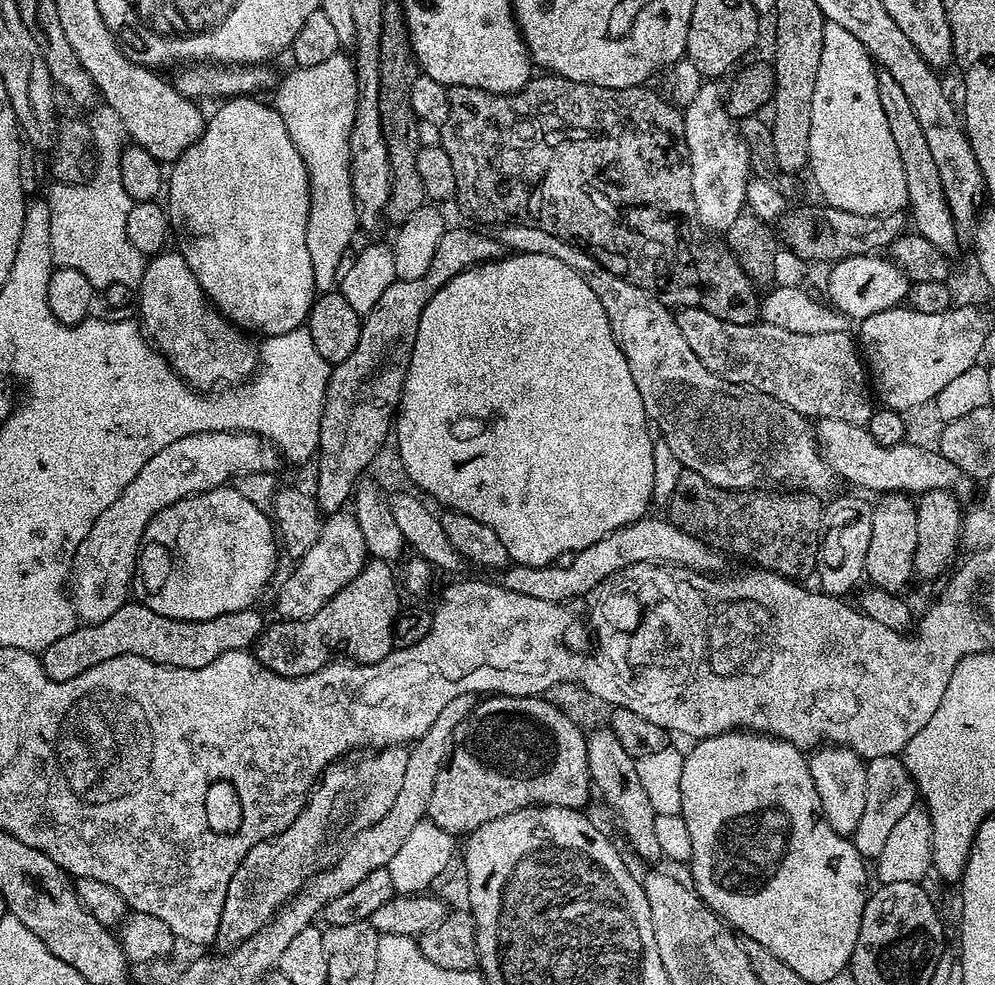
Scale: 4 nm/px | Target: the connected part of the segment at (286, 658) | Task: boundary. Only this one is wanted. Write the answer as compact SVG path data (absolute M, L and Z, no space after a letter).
M369 559L342 590L318 614L301 620L277 619L261 632L254 655L262 666L280 676L305 676L322 670L339 648L345 648L353 661L377 664L394 651L392 631L402 611L401 589L393 565L387 560Z

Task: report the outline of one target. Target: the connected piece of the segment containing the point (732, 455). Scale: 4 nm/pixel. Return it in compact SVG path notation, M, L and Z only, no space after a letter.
M507 223L499 232L498 239L505 249L513 253L550 254L550 258L566 262L570 270L578 270L578 274L590 282L590 290L598 294L598 302L602 302L602 310L606 310L606 318L610 318L612 336L630 366L630 374L634 374L634 386L638 386L638 394L642 394L642 406L649 421L654 425L659 439L664 440L670 450L674 450L683 468L694 474L702 474L702 478L716 488L729 490L756 490L759 484L780 484L776 486L787 485L792 490L824 494L831 486L834 473L820 454L809 417L798 414L798 410L786 406L786 402L778 402L778 398L770 398L770 394L753 392L741 384L723 380L702 366L698 354L690 350L682 330L678 330L673 309L662 303L659 295L631 284L621 276L615 276L577 244L546 234L545 230L535 229L532 225Z

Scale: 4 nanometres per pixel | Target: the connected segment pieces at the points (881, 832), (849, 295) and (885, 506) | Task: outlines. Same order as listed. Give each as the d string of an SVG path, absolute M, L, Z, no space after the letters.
M887 756L867 761L865 809L858 822L858 829L852 835L853 844L860 856L865 860L875 860L878 854L882 854L887 837L906 811L915 807L917 800L916 783L899 757Z
M883 255L851 256L845 260L835 261L830 271L832 273L828 276L829 297L827 296L827 299L831 307L844 313L853 321L859 322L865 320L870 314L878 314L882 310L903 305L908 299L910 287L908 275Z
M889 492L881 495L872 512L872 521L868 524L866 535L866 558L864 559L864 576L875 587L903 593L904 587L914 580L916 571L916 551L918 550L918 518L916 517L917 501L903 492Z

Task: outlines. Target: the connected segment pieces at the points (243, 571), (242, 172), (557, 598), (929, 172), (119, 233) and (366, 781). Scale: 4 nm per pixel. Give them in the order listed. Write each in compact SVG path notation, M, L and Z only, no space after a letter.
M235 486L211 488L209 492L198 492L194 496L187 496L178 502L174 502L174 506L165 506L157 516L153 516L152 521L146 526L144 536L140 540L140 554L136 557L138 588L140 584L139 599L150 610L175 620L218 618L218 614L230 614L243 608L251 608L257 603L255 600L263 594L264 587L267 586L268 579L271 578L272 571L276 568L276 548L278 552L278 536L274 531L274 524L269 513L263 508L253 506L246 498L242 498L242 494L238 494Z
M234 96L225 99L213 116L207 117L204 133L190 145L171 165L172 173L166 176L166 211L171 231L176 234L175 247L180 257L190 266L191 276L198 278L205 296L210 303L220 311L221 316L231 320L237 328L245 333L261 332L264 338L284 338L295 328L305 327L308 315L312 309L312 302L318 293L314 282L314 266L310 266L310 250L306 250L306 222L310 214L310 186L308 185L308 171L306 162L302 162L302 154L294 146L290 134L286 130L286 122L276 113L271 103L263 104L263 99L252 96Z
M645 518L635 520L608 532L594 546L586 546L575 553L567 562L547 564L541 568L527 568L524 564L512 564L503 569L502 583L506 590L514 590L514 594L527 594L530 598L542 598L542 602L567 604L579 596L585 596L590 589L598 586L610 574L635 564L680 564L695 572L716 574L721 571L721 553L715 548L706 546L698 538L678 530L671 520L651 520Z
M886 71L876 73L878 82L878 99L882 102L882 111L886 114L886 122L890 126L890 134L894 138L894 147L898 149L898 158L902 158L902 174L906 174L907 207L912 208L910 220L914 223L915 231L919 232L926 242L938 246L942 254L950 258L960 248L961 229L957 228L954 218L950 214L950 206L946 202L946 190L942 190L942 178L938 175L938 165L930 154L930 146L922 131L918 118L914 118L914 109L902 91L902 86L894 82L894 77Z
M103 102L93 107L87 113L86 119L96 147L95 172L83 182L53 183L53 188L46 193L50 206L50 238L48 241L52 251L52 262L57 268L69 268L78 270L78 274L86 274L86 282L90 282L96 290L103 290L111 284L136 286L144 276L146 256L131 245L126 234L127 215L130 214L134 203L130 194L126 194L126 186L122 186L122 170L120 169L120 153L126 147L126 133L118 114L114 114L112 107Z
M404 746L383 748L364 754L361 760L344 758L339 762L325 768L320 779L316 781L311 792L308 793L308 802L303 810L294 818L294 822L286 830L271 836L268 840L258 842L242 858L238 870L230 878L230 886L226 886L226 900L222 906L222 922L218 926L218 934L215 938L221 949L237 948L242 941L250 938L262 926L272 923L272 917L288 903L294 896L304 891L304 885L314 879L320 872L332 868L338 858L346 850L346 846L362 830L374 826L386 818L386 810L394 806L394 798L398 798L398 789L402 786L402 778L406 775L406 762L409 749Z

